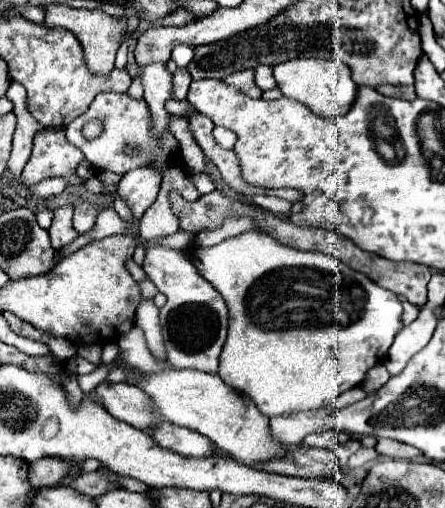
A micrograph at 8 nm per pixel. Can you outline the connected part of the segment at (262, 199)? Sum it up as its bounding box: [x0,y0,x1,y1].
[251,195,291,215]

